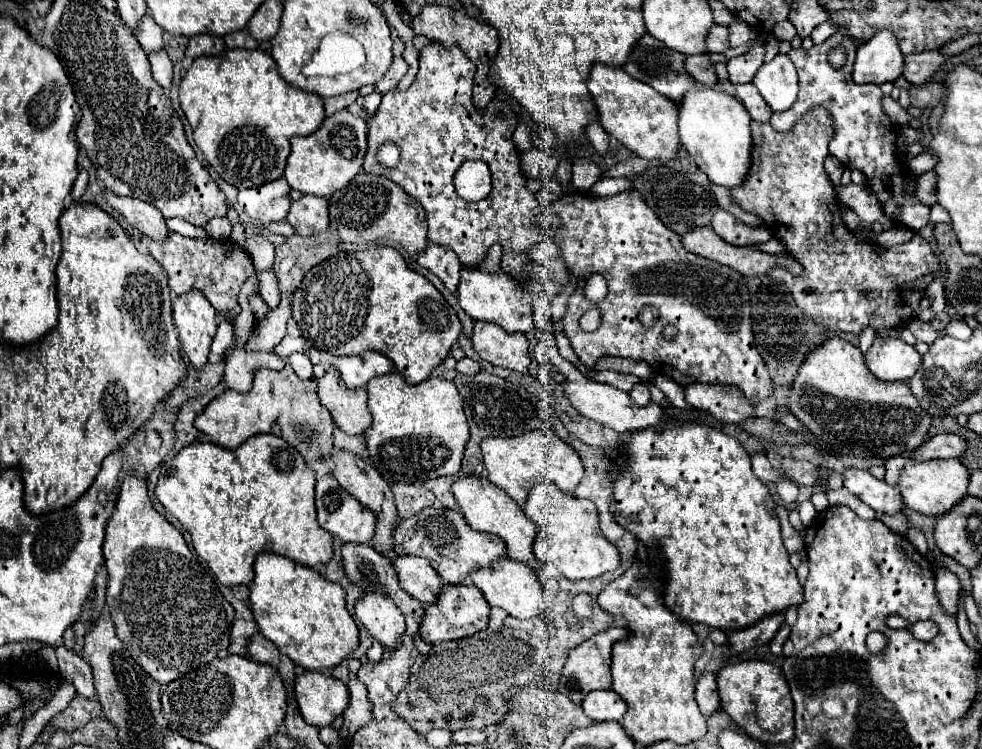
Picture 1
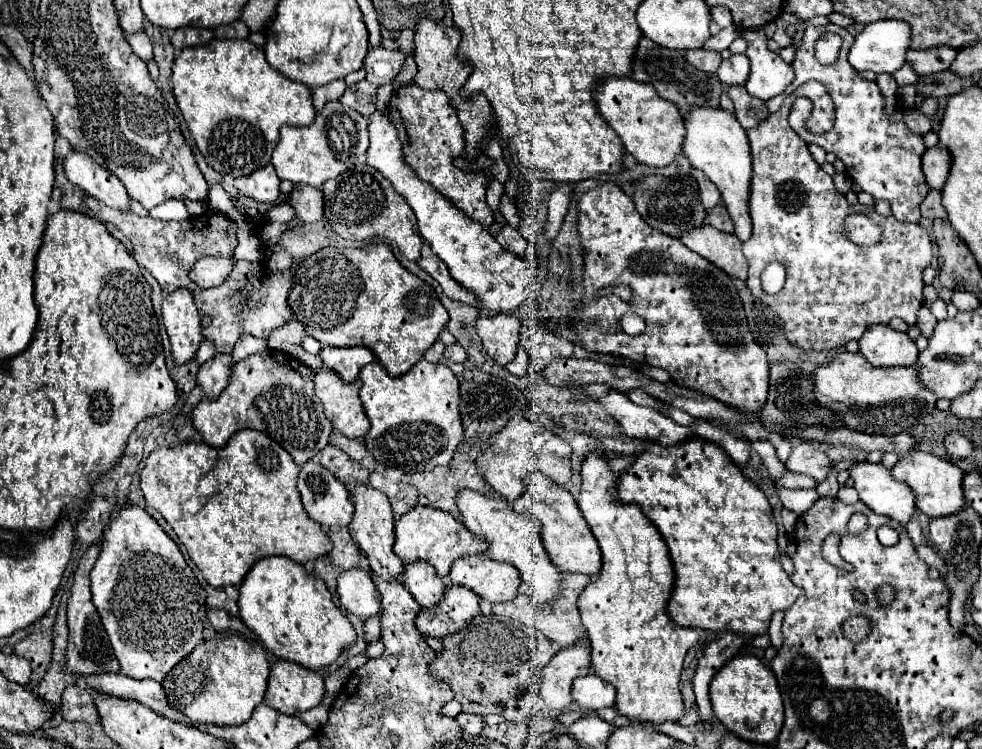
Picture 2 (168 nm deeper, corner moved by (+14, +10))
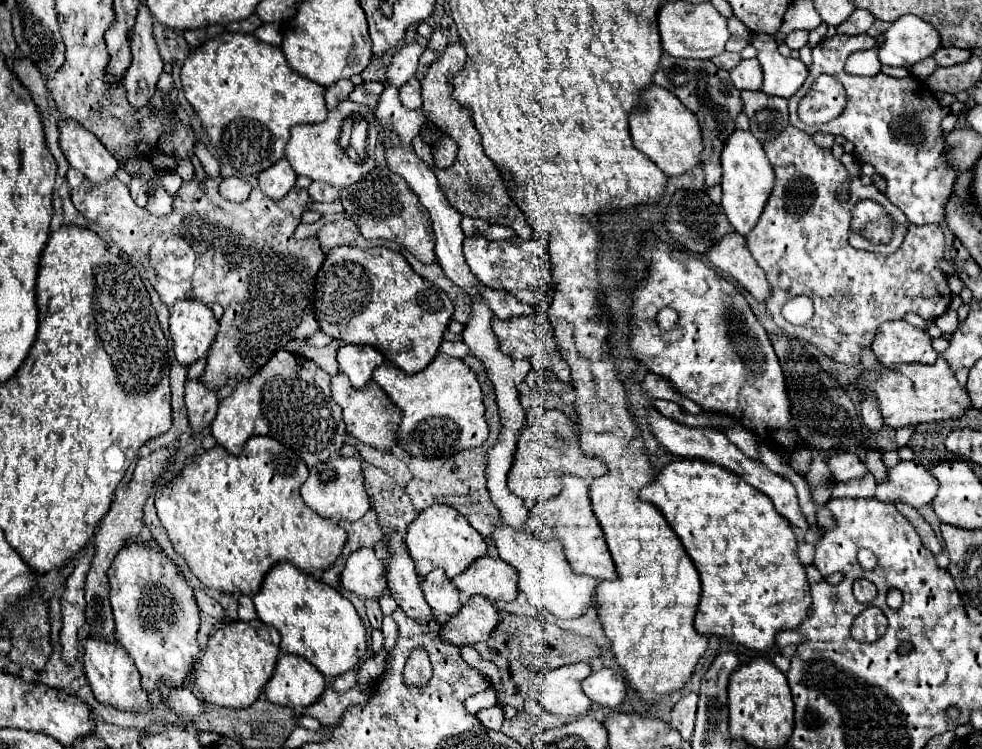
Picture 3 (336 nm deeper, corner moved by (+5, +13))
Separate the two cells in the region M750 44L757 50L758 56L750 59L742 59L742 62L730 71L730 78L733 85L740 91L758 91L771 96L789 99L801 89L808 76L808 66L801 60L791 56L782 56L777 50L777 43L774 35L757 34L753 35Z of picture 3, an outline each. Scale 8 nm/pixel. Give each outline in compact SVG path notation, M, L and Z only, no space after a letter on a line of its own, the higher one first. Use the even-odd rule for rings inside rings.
M753 35L750 44L757 50L757 61L763 72L764 80L760 90L771 96L792 98L805 83L808 66L799 59L779 54L774 35Z
M757 57L742 59L742 62L730 71L730 78L740 91L760 90L764 77Z

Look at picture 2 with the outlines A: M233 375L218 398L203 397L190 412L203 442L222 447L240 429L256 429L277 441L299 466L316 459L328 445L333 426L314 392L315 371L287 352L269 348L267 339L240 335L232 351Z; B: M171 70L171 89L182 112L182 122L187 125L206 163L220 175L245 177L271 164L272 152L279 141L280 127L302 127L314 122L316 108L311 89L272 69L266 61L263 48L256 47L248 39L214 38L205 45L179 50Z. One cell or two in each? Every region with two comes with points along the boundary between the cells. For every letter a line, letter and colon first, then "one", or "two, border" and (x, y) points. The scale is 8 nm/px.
A: two, border (269, 348), (252, 353), (233, 364)
B: one

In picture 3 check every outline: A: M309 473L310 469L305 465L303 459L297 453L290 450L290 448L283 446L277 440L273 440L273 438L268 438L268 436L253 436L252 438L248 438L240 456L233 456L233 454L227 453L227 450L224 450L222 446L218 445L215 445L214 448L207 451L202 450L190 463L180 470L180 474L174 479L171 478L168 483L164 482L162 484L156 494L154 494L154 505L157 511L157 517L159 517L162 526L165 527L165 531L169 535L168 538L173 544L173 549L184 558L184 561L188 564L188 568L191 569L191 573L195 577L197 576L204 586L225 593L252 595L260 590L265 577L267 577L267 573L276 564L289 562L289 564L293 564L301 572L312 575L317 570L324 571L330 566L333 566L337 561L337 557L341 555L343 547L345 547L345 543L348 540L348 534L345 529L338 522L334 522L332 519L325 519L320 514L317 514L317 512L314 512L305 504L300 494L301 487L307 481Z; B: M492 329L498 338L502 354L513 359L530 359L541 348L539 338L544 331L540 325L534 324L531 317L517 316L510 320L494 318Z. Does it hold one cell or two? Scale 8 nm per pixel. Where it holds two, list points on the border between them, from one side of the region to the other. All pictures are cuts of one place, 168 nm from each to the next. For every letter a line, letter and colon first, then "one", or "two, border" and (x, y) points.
A: one
B: one

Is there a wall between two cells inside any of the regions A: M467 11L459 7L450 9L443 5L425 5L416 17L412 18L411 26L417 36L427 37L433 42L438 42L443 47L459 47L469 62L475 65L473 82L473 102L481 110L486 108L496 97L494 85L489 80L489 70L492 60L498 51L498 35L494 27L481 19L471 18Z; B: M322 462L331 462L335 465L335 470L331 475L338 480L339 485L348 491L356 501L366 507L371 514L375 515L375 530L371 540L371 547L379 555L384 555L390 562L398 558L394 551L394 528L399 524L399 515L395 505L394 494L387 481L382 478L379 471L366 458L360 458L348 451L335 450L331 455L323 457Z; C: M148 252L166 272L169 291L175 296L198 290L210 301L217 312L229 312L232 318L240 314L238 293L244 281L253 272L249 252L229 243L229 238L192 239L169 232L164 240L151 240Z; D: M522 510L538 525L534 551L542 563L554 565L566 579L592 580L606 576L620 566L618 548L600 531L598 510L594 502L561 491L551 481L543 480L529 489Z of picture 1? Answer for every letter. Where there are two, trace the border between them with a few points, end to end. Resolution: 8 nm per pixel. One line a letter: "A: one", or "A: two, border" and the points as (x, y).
A: one
B: one
C: one
D: one

